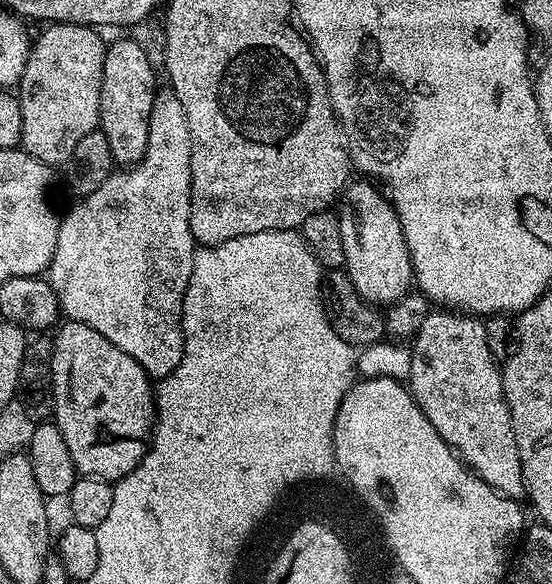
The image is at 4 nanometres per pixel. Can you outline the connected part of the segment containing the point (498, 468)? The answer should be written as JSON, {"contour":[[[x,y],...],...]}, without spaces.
{"contour":[[[430,312],[426,316],[426,320],[422,320],[422,328],[418,328],[416,337],[411,339],[410,353],[412,363],[410,364],[410,376],[406,379],[406,385],[412,392],[412,398],[418,404],[418,408],[422,408],[422,412],[426,416],[426,420],[430,420],[430,424],[434,424],[434,428],[438,428],[438,432],[442,436],[442,440],[446,440],[446,444],[451,446],[460,456],[460,461],[476,474],[486,484],[493,486],[499,494],[504,494],[508,498],[517,500],[525,497],[524,477],[522,476],[522,460],[518,456],[518,444],[514,440],[514,428],[512,427],[512,417],[510,416],[510,408],[506,404],[506,396],[504,395],[504,380],[502,377],[501,367],[498,365],[498,359],[490,352],[490,348],[486,344],[486,328],[483,321],[479,317],[465,314],[463,312]]]}

